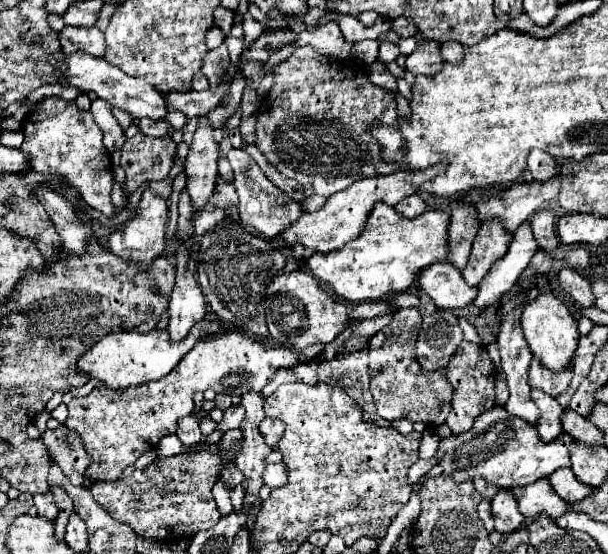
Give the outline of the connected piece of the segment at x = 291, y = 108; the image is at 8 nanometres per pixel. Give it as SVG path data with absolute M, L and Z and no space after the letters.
M306 45L294 49L294 53L280 65L276 65L272 73L272 89L268 97L260 101L258 109L256 147L278 171L304 185L306 199L300 203L302 211L318 211L330 195L346 189L350 183L358 179L386 175L400 169L390 167L390 163L382 163L382 159L378 159L378 143L374 143L374 137L364 127L368 121L374 123L374 119L382 119L382 123L398 123L394 95L368 81L368 67L362 67L362 63L358 63L352 57L340 61L328 55L320 55Z

